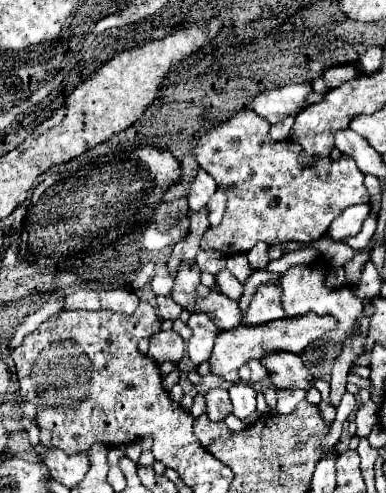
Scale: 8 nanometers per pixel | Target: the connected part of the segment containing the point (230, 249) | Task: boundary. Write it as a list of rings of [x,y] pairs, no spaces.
[[[243,110],[227,122],[213,126],[197,142],[193,152],[199,166],[211,174],[227,194],[227,208],[221,224],[207,230],[201,240],[201,250],[205,252],[215,250],[229,256],[249,252],[255,242],[311,242],[321,238],[345,208],[369,202],[363,174],[351,158],[317,158],[313,170],[301,168],[301,150],[287,140],[273,142],[269,138],[269,122],[251,110]]]

